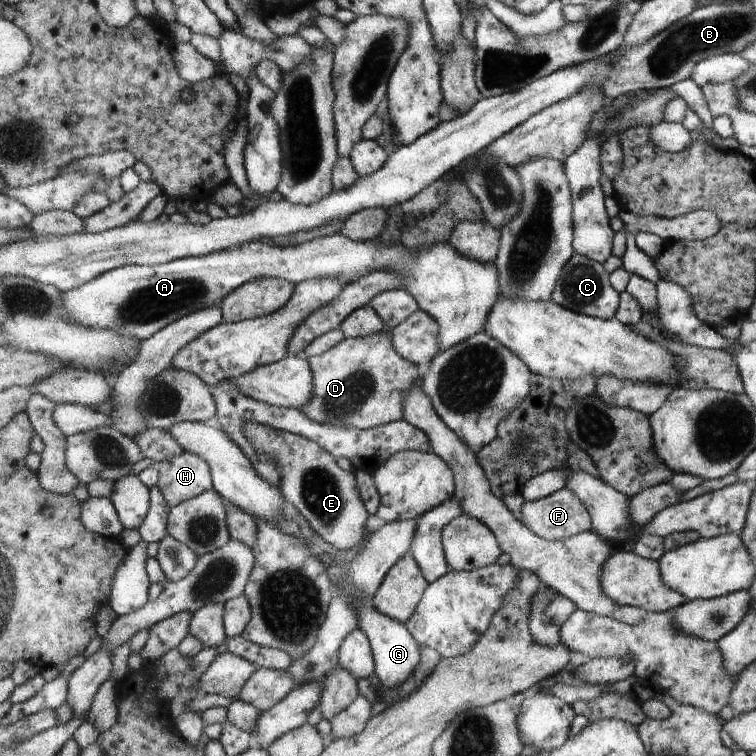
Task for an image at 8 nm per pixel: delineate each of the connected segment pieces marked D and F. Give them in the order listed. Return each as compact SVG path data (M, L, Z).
M375 332L345 340L322 355L307 359L313 370L313 398L301 412L319 424L369 430L403 420L405 390L419 378L419 368L395 350L392 333Z
M569 488L537 502L525 502L522 523L545 540L563 540L593 531L589 509Z

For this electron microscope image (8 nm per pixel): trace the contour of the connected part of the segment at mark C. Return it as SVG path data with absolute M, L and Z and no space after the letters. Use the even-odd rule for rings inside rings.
M575 254L563 268L562 279L553 292L553 300L555 304L573 312L580 312L593 318L613 320L621 304L621 293L611 284L610 274L605 271L603 264L585 258L581 254Z

